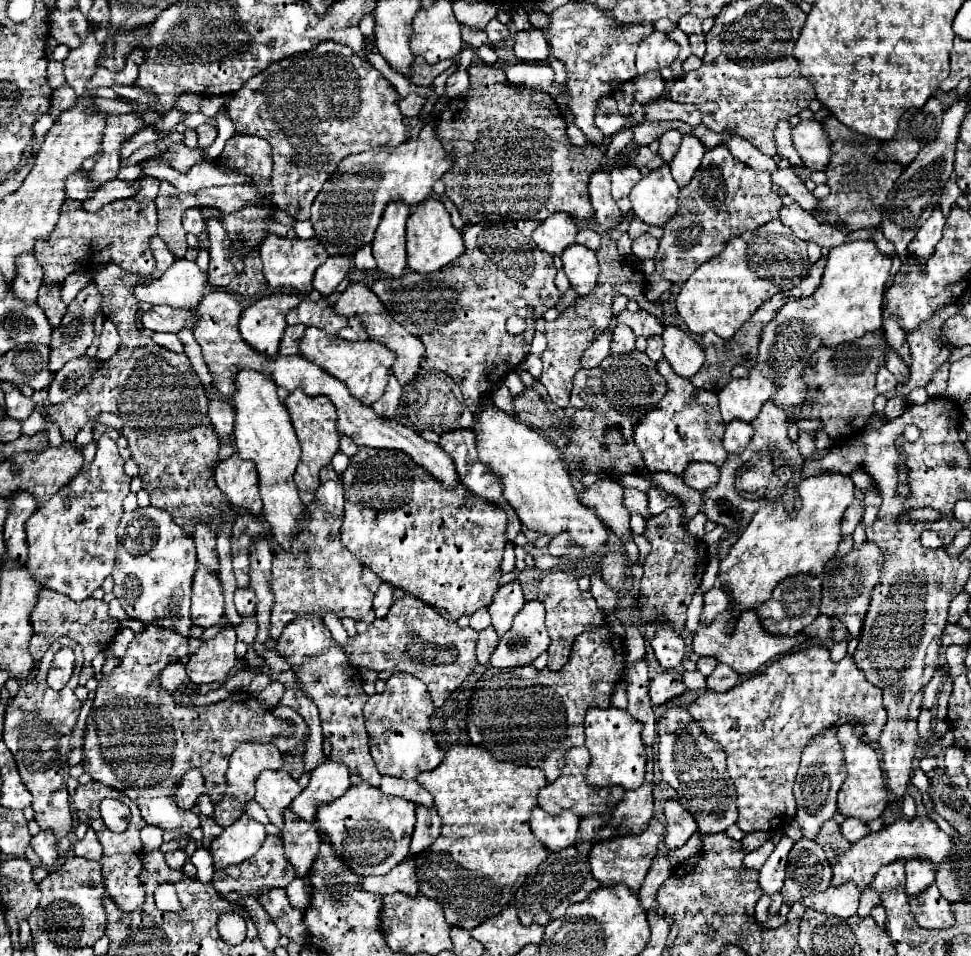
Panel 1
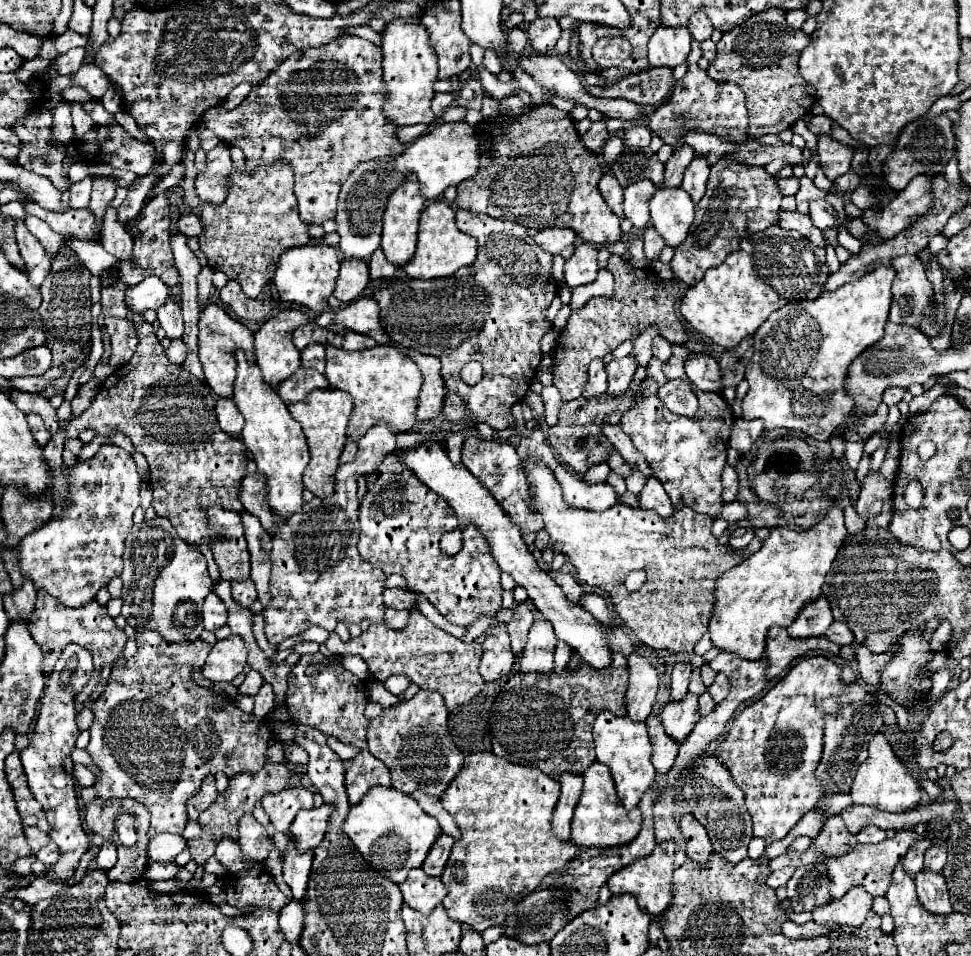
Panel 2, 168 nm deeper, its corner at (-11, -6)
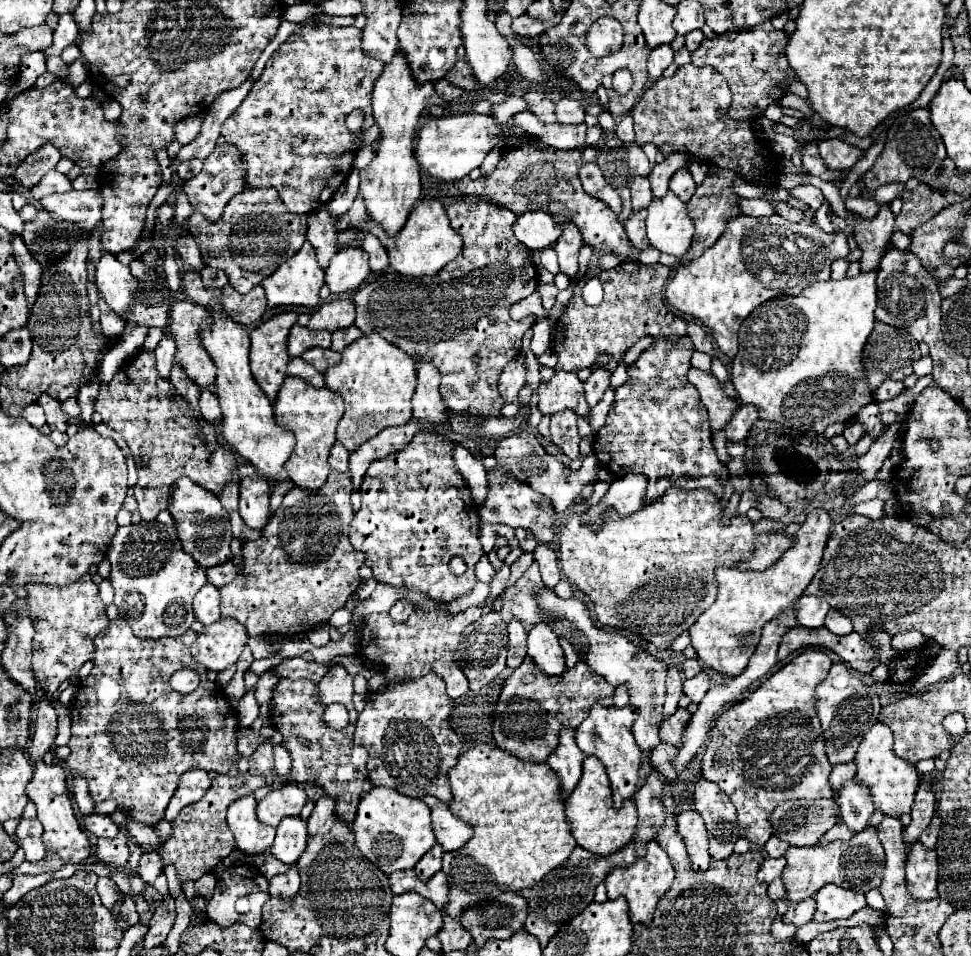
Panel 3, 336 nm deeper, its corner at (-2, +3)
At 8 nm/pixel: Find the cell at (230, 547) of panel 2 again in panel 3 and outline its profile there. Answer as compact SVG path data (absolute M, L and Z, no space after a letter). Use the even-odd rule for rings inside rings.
M182 476L174 482L170 500L172 502L168 506L168 512L178 522L176 532L178 532L178 540L182 542L182 548L186 552L190 552L192 558L202 568L210 568L210 566L228 562L232 558L232 552L230 552L232 530L230 530L230 522L228 522L228 512L222 508L220 498L214 492L204 490L196 482L190 482L190 478Z

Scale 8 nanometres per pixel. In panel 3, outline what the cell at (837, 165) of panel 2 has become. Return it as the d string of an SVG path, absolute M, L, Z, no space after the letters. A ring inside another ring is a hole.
M840 138L818 142L818 150L824 164L832 170L850 170L860 158L864 158L864 152L860 148L850 146Z

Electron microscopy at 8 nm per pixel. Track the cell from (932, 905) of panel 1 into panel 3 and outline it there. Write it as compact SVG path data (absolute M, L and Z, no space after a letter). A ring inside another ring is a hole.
M916 842L906 860L908 892L914 900L932 900L938 896L938 860L934 850Z

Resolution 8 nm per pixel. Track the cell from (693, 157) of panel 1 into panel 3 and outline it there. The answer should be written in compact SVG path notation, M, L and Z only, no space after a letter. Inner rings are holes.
M680 168L672 178L670 178L670 190L682 200L688 202L696 190L696 184L686 168Z

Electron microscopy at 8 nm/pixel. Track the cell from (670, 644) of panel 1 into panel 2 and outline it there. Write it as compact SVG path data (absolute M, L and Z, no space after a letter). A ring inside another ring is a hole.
M675 663L673 665L673 675L671 675L671 699L679 701L683 699L683 695L687 693L687 685L689 685L689 675L687 669L691 667L691 663Z

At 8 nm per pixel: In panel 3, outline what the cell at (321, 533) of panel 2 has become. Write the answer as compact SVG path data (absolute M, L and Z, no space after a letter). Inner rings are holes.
M336 470L330 472L320 490L292 488L284 496L280 508L270 516L260 538L242 544L242 572L230 584L220 588L222 618L236 618L248 628L250 636L294 636L308 632L318 624L326 624L332 612L342 608L362 582L358 568L364 564L364 554L358 554L348 540L350 522L354 518L351 492L350 474L340 474Z

